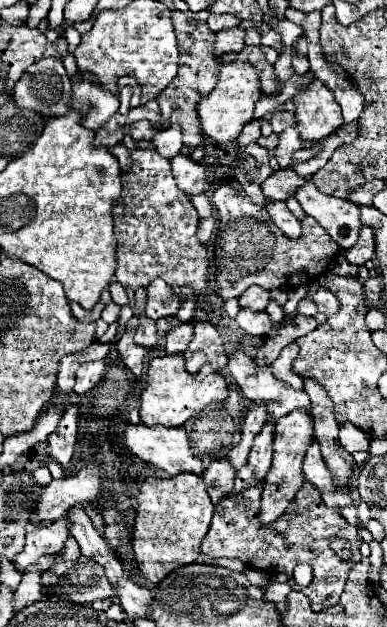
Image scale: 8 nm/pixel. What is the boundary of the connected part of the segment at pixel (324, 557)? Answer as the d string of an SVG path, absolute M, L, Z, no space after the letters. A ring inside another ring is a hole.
M257 482L255 488L247 488L243 492L225 496L215 506L215 514L211 520L211 528L207 536L203 538L201 552L211 558L239 558L251 568L279 574L285 572L289 576L289 586L293 590L303 592L315 610L329 608L331 604L339 602L339 596L343 592L345 580L353 564L362 559L359 550L359 538L357 538L357 526L351 526L341 514L339 508L327 508L325 504L319 504L321 492L315 490L309 482L301 486L295 500L289 504L289 508L283 512L285 516L271 526L261 524L259 518L259 504L261 504L261 492L263 482ZM301 512L301 514L295 514ZM295 514L295 516L289 516ZM333 538L343 538L351 546L351 558L343 560L337 556L331 548ZM301 562L307 562L313 568L313 580L309 586L299 586L293 580L293 568Z

